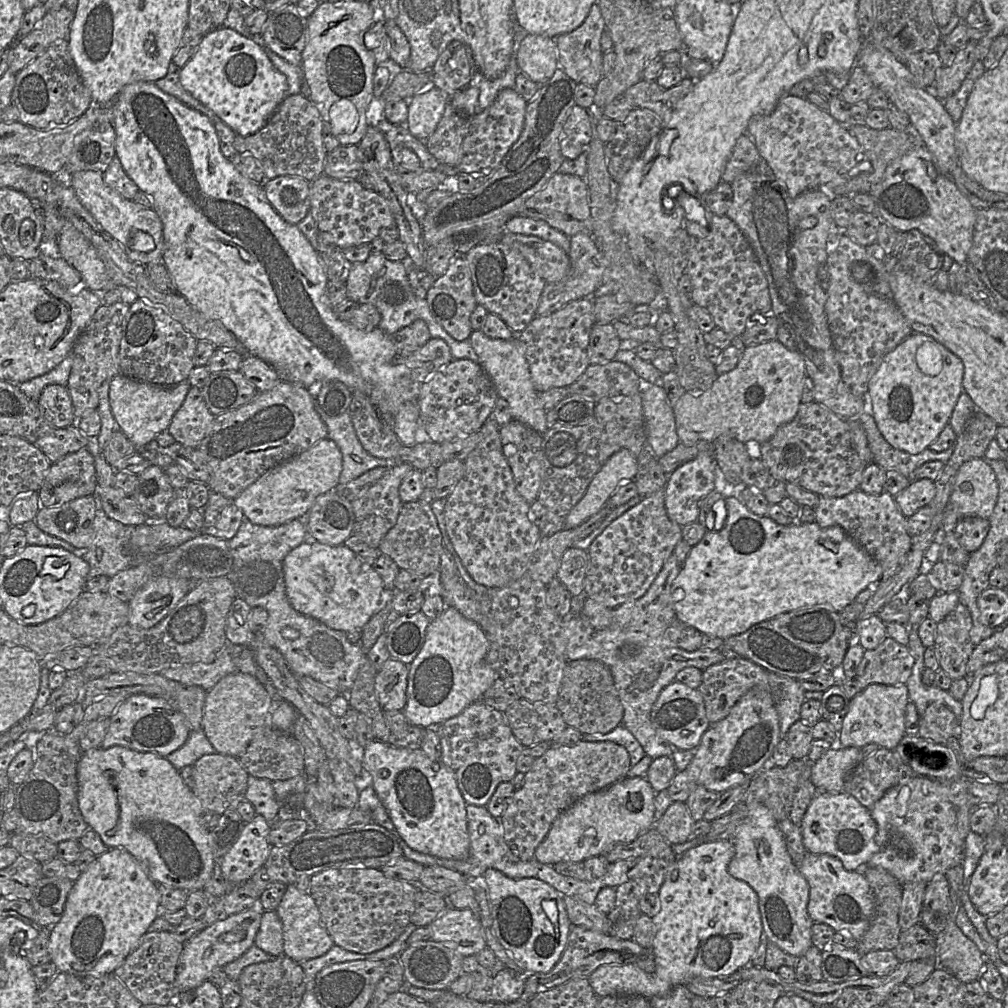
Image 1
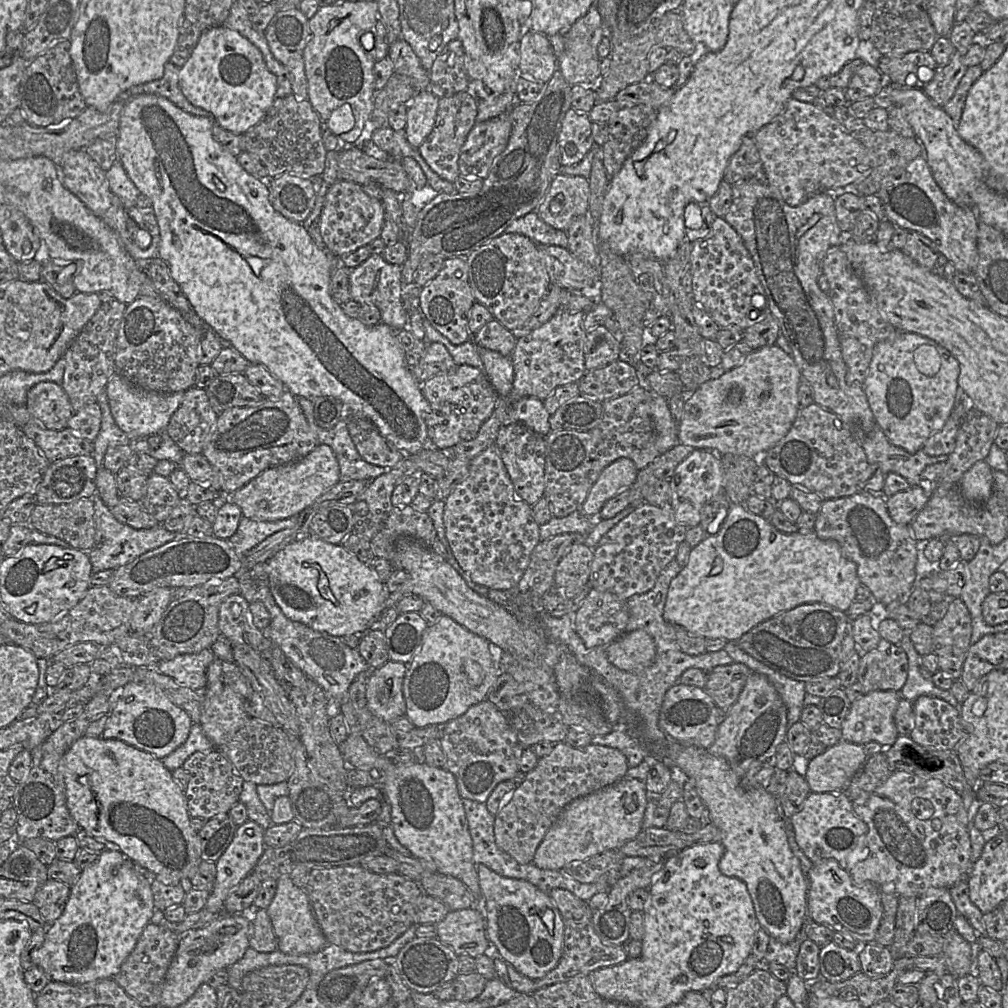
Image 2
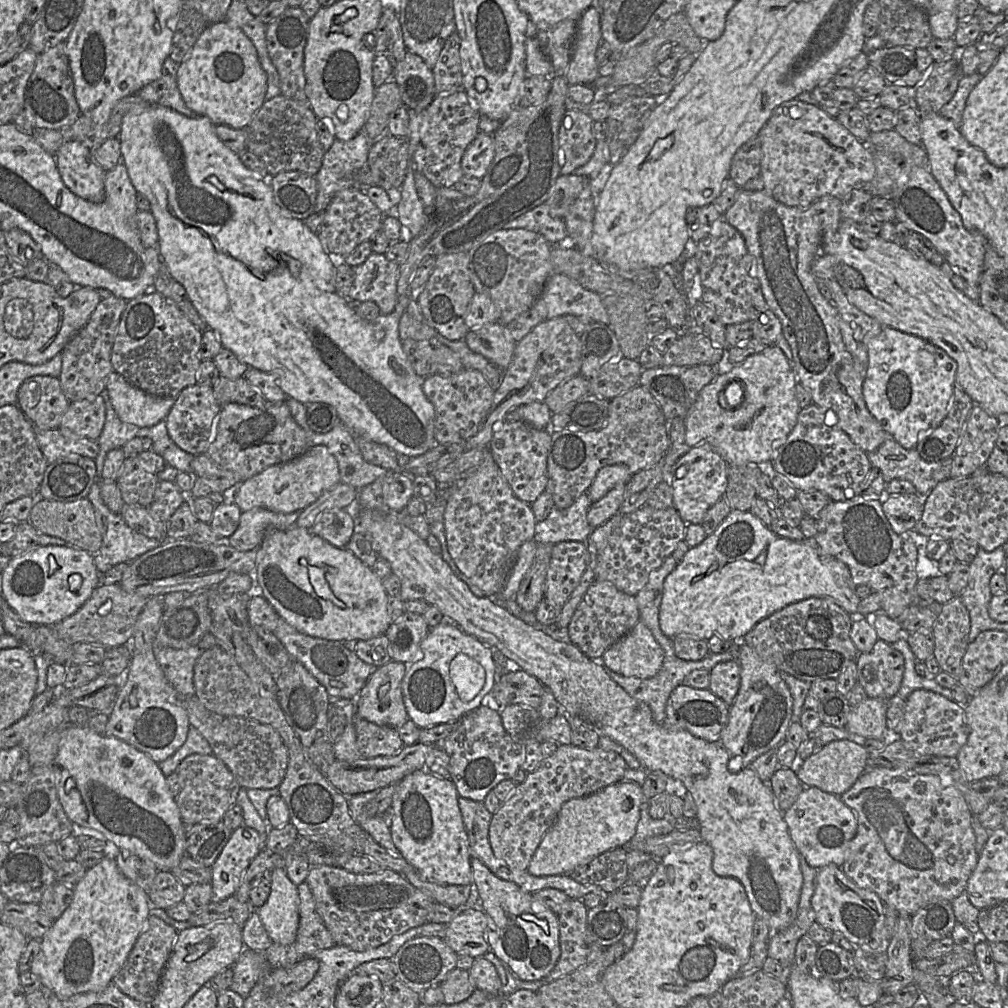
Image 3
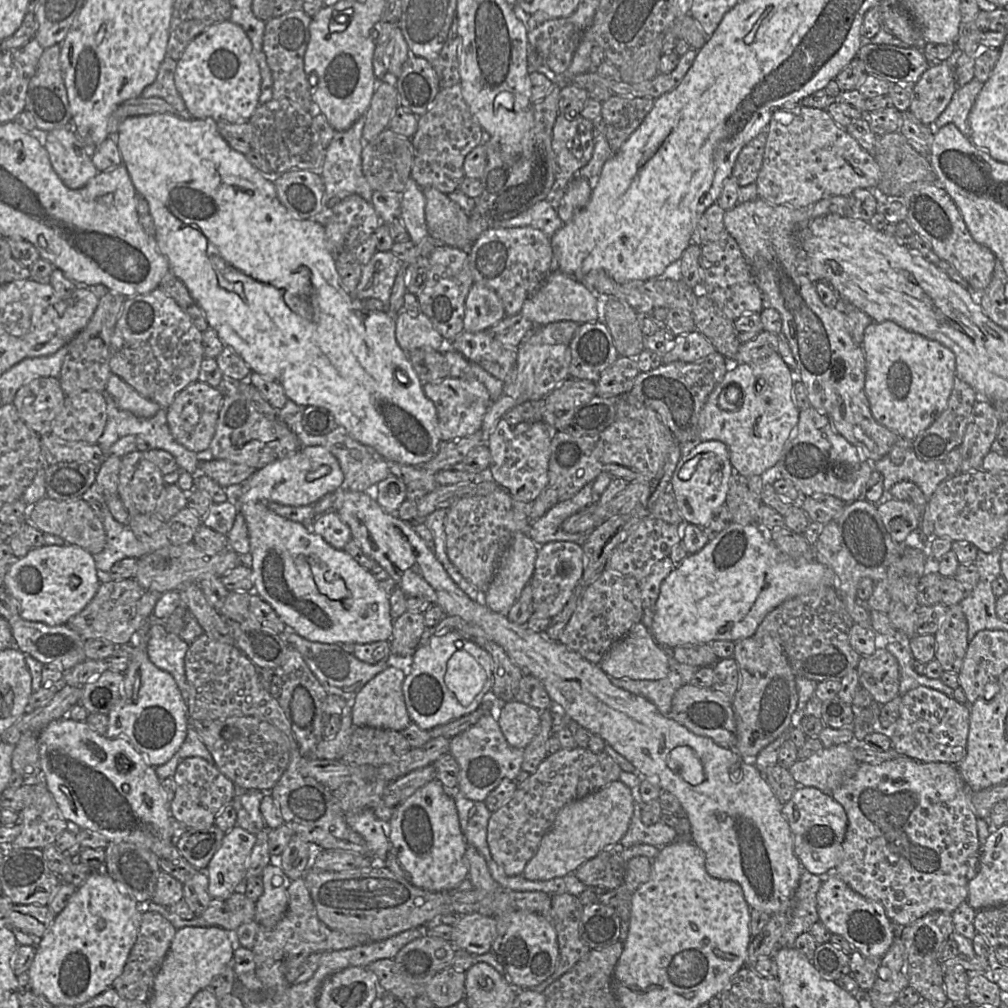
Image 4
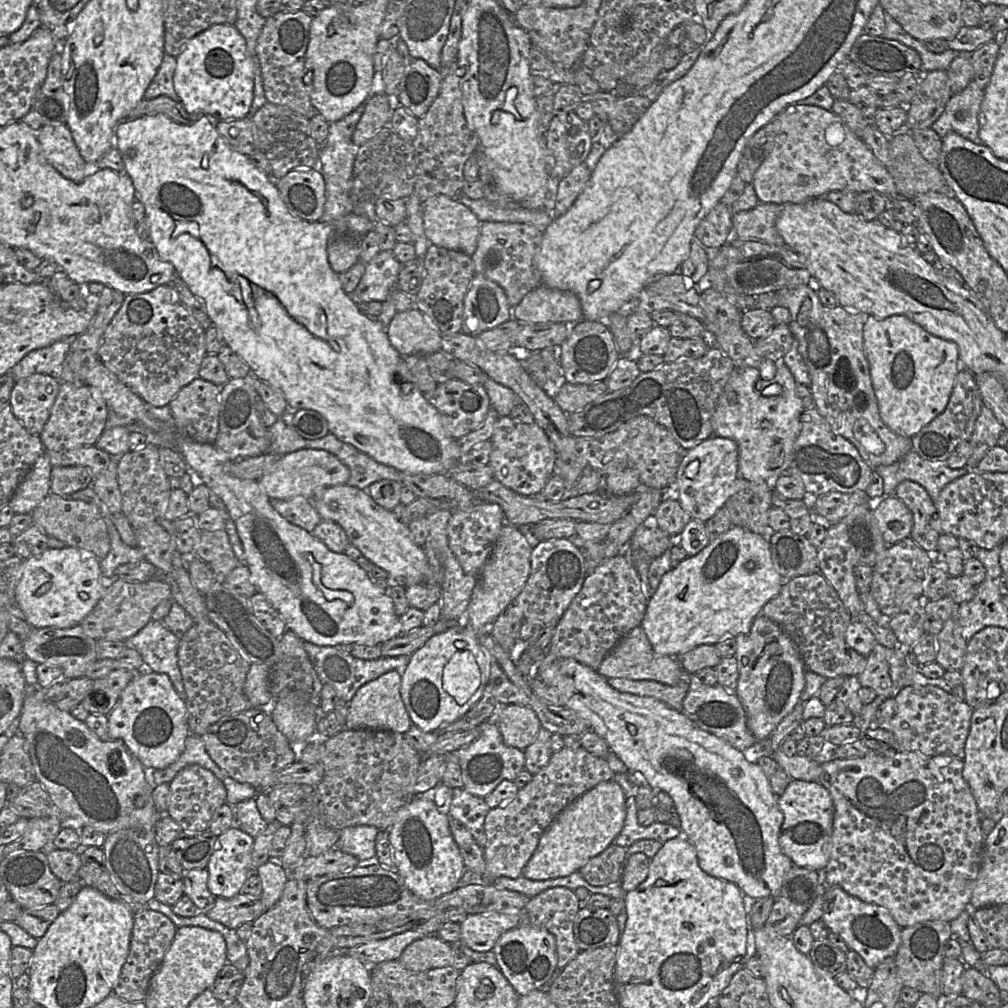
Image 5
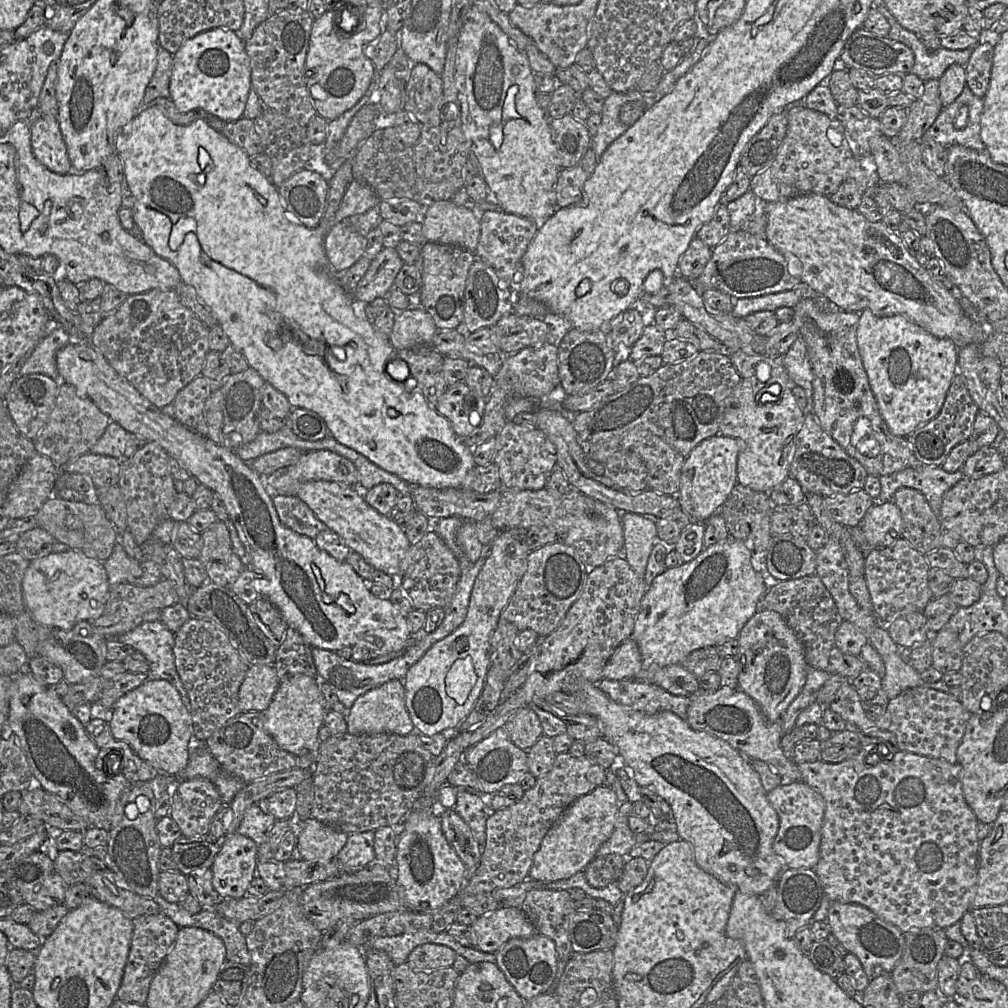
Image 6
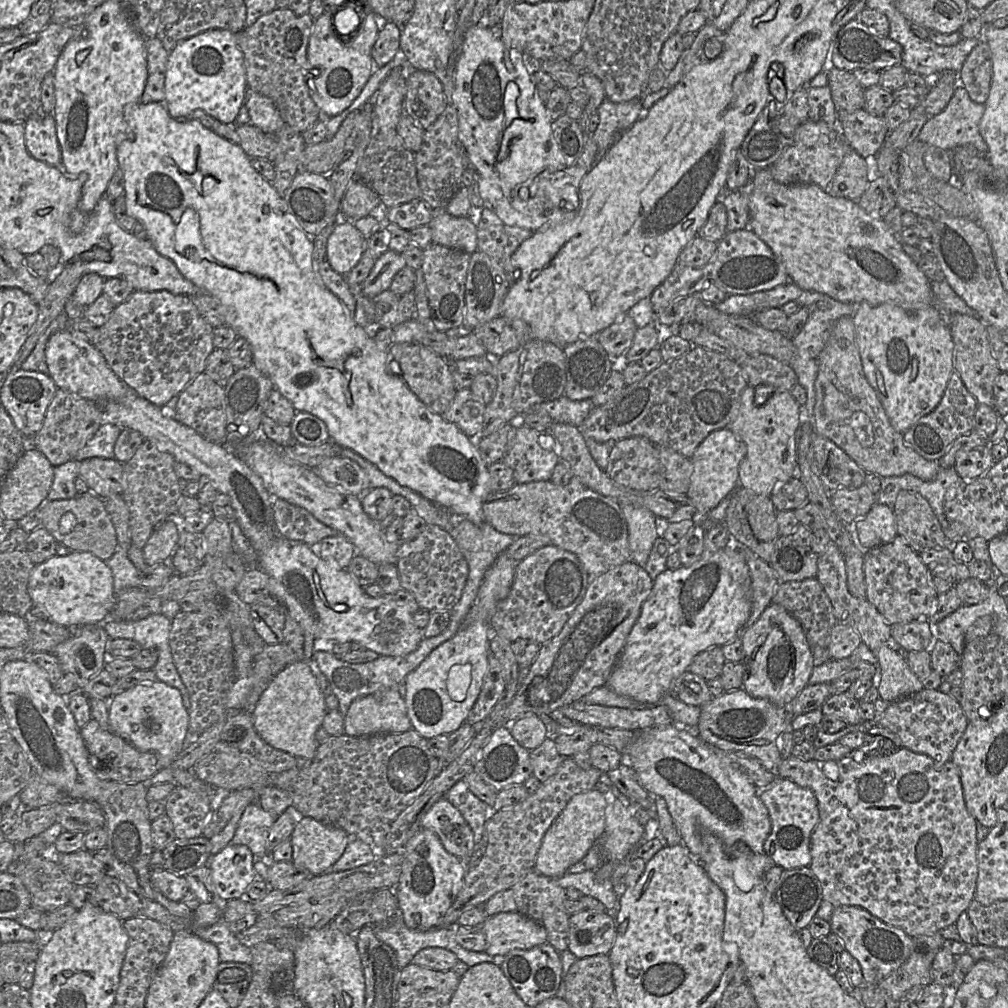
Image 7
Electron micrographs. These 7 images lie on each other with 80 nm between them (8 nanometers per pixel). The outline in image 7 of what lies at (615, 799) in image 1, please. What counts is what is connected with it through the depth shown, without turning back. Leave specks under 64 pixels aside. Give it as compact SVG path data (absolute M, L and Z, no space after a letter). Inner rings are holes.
M593 789L574 795L561 814L546 831L538 850L534 870L550 878L559 878L579 862L605 831L606 796Z

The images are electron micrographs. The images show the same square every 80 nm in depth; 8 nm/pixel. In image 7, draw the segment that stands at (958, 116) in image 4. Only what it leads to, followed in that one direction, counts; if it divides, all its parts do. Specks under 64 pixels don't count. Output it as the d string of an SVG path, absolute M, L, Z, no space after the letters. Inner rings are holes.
M959 85L955 88L946 108L941 113L928 119L921 129L917 140L926 145L950 152L956 147L972 145L980 155L986 155L987 158L988 146L979 132L979 125L984 111L984 104L973 102L963 85Z

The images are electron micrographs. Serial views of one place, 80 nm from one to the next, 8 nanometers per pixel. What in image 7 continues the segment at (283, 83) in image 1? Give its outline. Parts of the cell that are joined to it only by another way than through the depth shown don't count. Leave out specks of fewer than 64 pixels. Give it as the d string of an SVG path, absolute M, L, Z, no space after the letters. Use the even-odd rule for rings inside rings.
M212 29L200 34L197 34L191 38L180 41L176 47L169 53L168 61L166 65L165 72L165 82L164 82L164 90L165 90L165 99L164 104L169 112L169 114L175 119L185 119L187 117L191 117L191 113L197 109L201 109L213 118L219 120L223 123L235 123L236 117L239 113L241 106L245 102L246 91L248 85L246 81L246 72L243 63L243 54L236 43L236 35L229 30L225 29Z

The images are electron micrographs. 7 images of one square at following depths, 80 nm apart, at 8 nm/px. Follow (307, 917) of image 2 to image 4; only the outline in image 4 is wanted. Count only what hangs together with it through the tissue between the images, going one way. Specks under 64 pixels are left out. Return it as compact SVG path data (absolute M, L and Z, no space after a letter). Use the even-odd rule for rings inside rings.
M268 864L261 872L264 891L256 901L254 920L260 926L273 928L284 916L288 907L287 889L292 880L282 868Z

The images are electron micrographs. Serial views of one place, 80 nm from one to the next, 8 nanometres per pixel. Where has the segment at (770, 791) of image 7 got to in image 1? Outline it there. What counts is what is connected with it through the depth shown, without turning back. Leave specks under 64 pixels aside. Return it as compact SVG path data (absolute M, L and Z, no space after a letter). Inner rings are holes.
M845 791L817 793L807 808L800 830L807 852L834 856L842 862L847 871L853 871L860 864L867 863L870 857L879 851L875 842L877 824L870 810Z

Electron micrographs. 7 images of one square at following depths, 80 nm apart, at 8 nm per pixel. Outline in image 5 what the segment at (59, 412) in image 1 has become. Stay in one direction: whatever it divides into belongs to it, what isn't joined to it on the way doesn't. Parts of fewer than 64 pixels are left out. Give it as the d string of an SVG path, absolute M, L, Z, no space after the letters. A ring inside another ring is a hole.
M33 374L15 382L9 405L14 416L33 435L40 435L59 393L60 381L49 375Z

